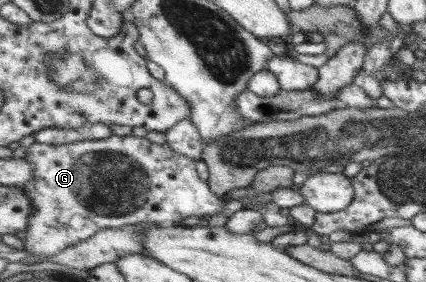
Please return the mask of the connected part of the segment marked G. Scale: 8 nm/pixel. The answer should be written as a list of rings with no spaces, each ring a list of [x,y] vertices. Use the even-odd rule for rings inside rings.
[[[112,135],[107,139],[98,139],[92,141],[78,141],[77,143],[70,143],[67,145],[53,145],[46,143],[36,142],[27,149],[27,156],[25,157],[34,165],[34,178],[24,186],[25,191],[30,195],[32,199],[32,205],[34,211],[28,216],[28,223],[30,228],[27,231],[27,241],[25,242],[26,249],[34,254],[40,256],[40,258],[46,258],[46,256],[54,256],[60,252],[64,252],[65,249],[71,248],[74,245],[78,245],[80,241],[84,241],[94,237],[102,229],[106,228],[123,228],[130,224],[152,224],[160,223],[166,226],[176,226],[180,224],[184,219],[188,217],[200,217],[201,219],[207,219],[208,217],[214,217],[214,215],[220,215],[224,209],[226,209],[226,202],[220,199],[220,195],[212,189],[210,181],[204,180],[200,176],[199,166],[196,160],[190,156],[186,156],[183,153],[178,153],[168,143],[165,145],[158,145],[154,141],[150,141],[148,137],[136,137],[136,135],[128,135],[126,137],[120,137],[120,135]]]

